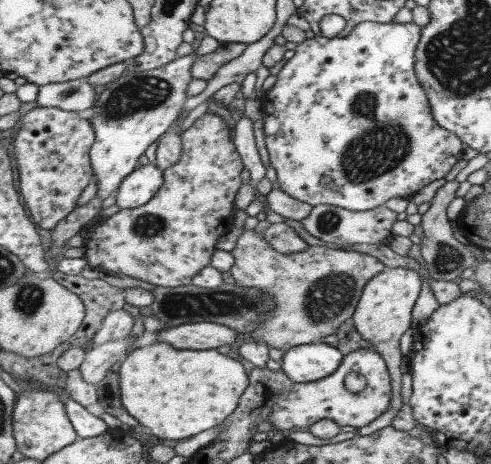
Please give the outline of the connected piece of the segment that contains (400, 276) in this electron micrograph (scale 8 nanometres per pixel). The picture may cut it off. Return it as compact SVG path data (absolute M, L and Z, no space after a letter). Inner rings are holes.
M395 267L394 269L384 268L382 272L375 274L361 290L350 322L354 325L360 338L369 342L371 348L383 358L391 378L391 397L388 410L384 414L369 422L368 425L357 428L353 434L366 436L389 426L402 405L400 402L400 376L402 376L402 372L398 368L400 368L400 360L403 356L398 349L398 340L411 326L411 310L418 298L420 289L421 278L417 271Z

